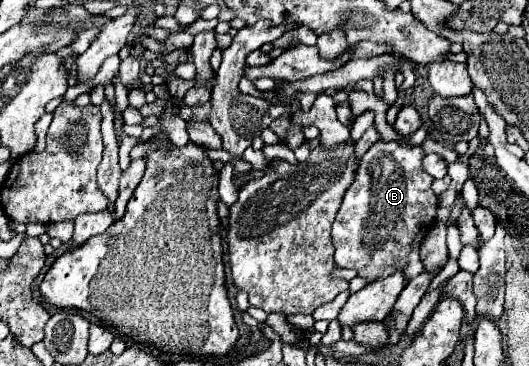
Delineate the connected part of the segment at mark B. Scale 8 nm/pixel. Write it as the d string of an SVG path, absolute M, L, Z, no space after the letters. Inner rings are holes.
M379 140L365 152L365 156L359 162L357 178L349 186L349 190L343 198L343 204L337 212L337 218L333 222L333 230L331 230L337 266L357 270L357 276L365 278L367 282L391 276L397 270L405 272L405 278L411 280L411 278L415 278L415 274L421 274L425 270L425 266L419 258L419 246L421 246L423 238L427 236L429 228L433 226L433 220L435 220L433 216L437 210L437 196L431 190L433 178L421 166L423 156L425 156L425 152L421 146L401 144L397 140L391 140L391 142ZM393 254L401 254L401 260L397 264L399 268L395 268L395 270L391 270Z

